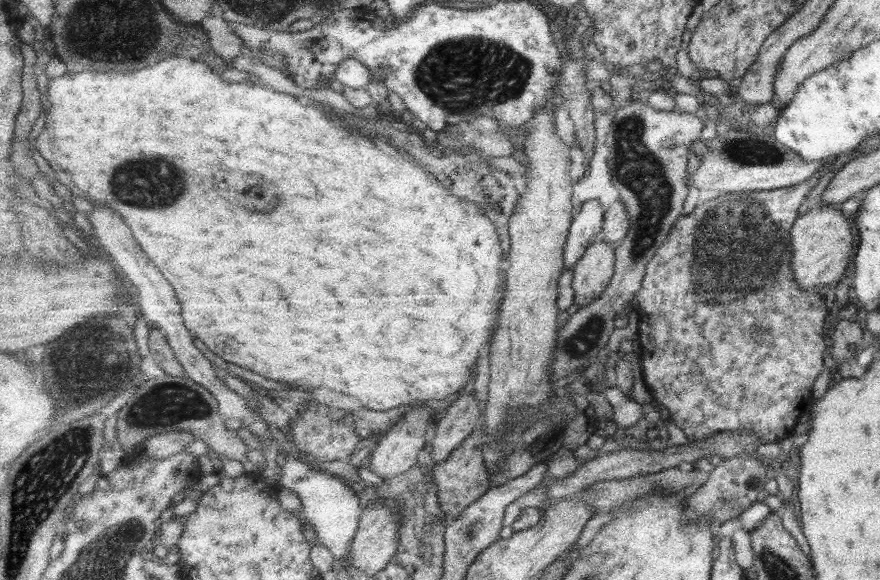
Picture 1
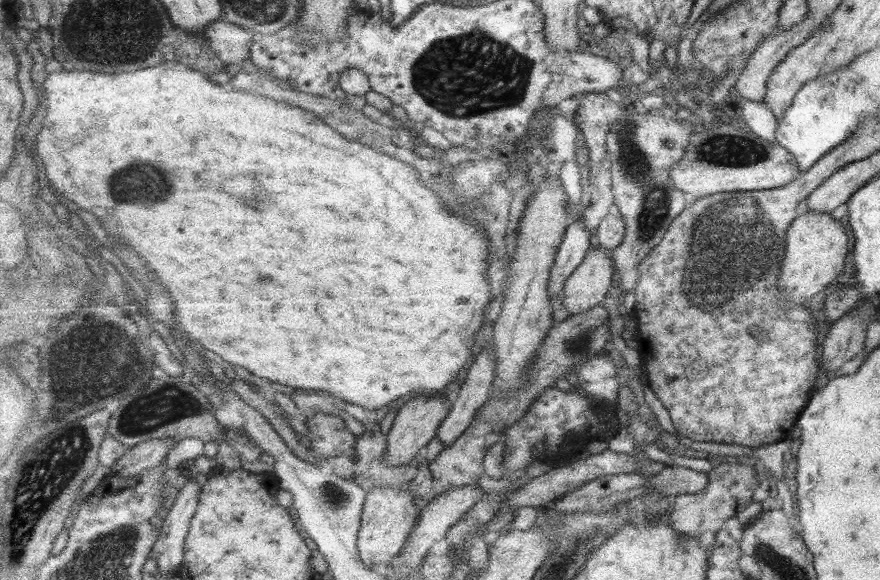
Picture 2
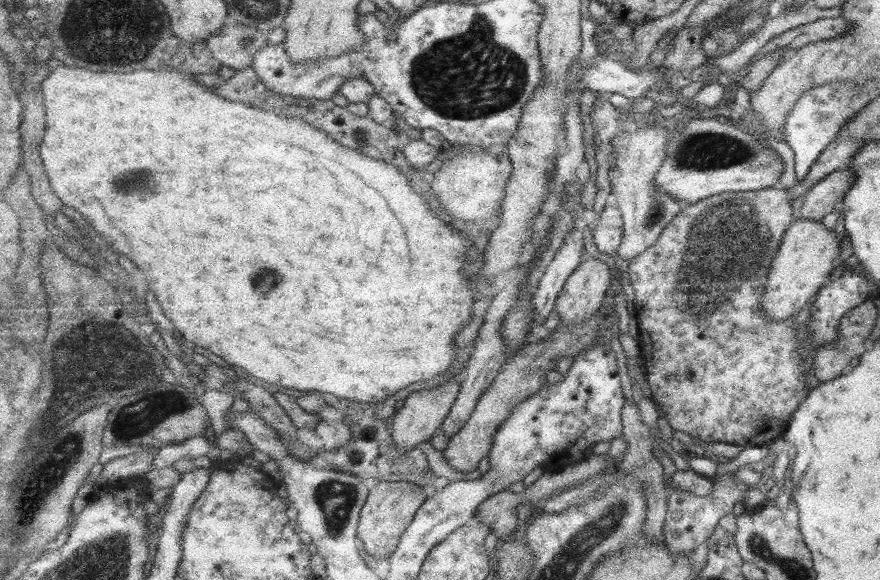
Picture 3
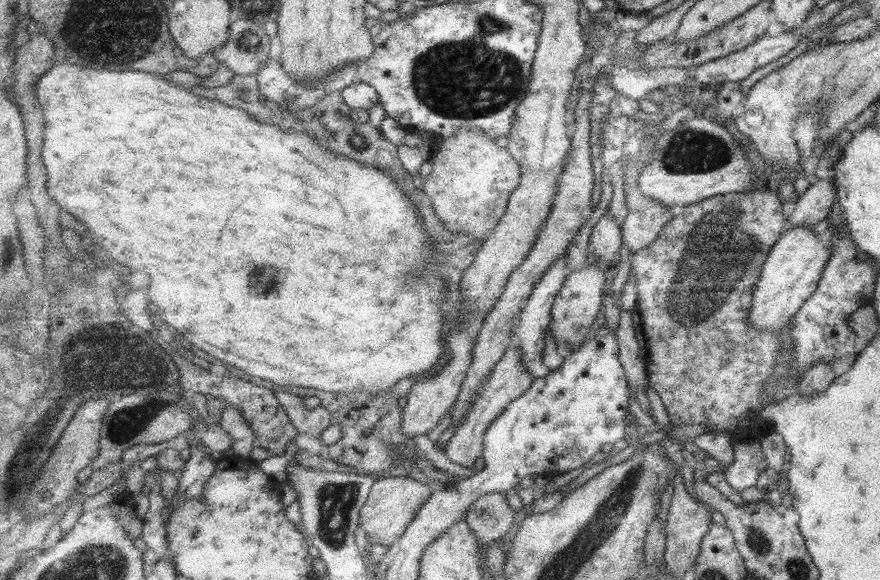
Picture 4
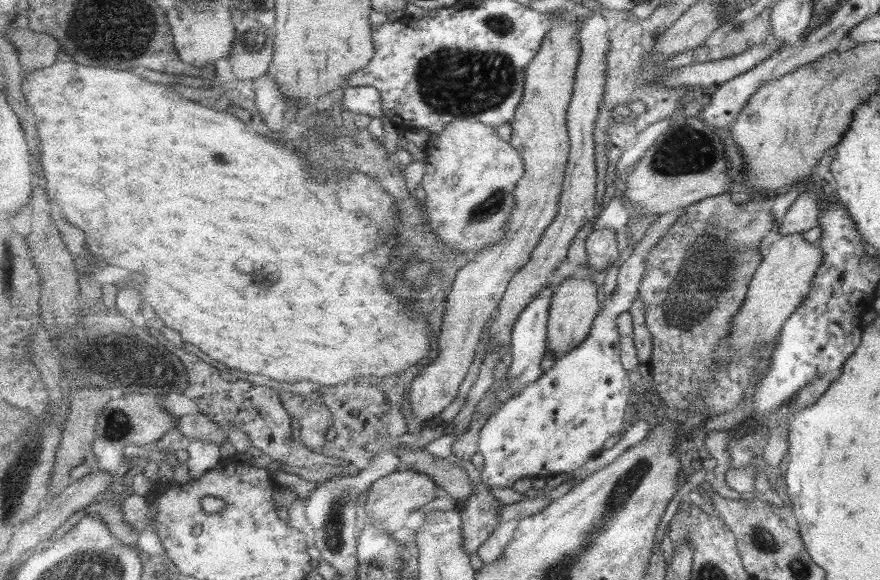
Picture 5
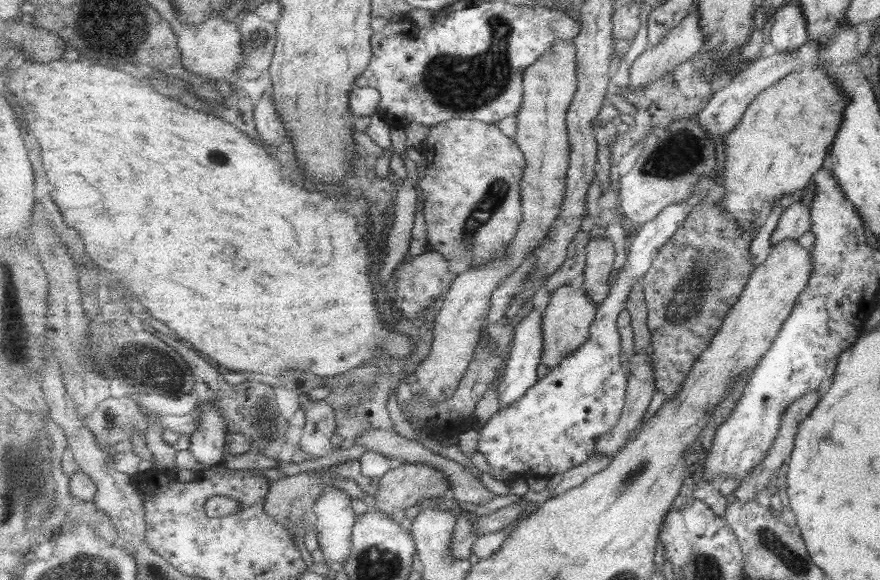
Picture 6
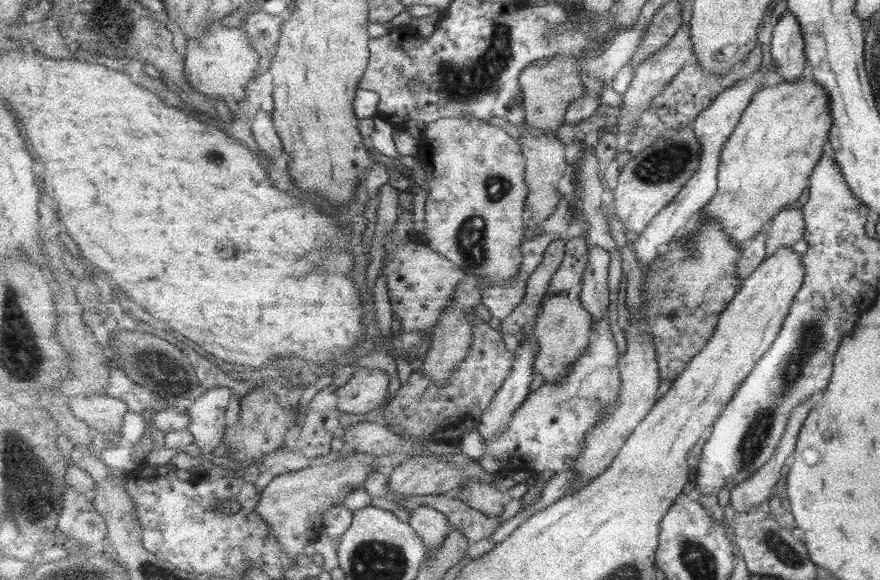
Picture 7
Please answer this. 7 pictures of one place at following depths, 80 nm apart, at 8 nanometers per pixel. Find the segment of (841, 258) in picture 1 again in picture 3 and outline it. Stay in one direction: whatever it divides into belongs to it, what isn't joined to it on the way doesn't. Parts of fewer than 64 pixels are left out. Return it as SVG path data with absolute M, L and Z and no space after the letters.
M797 217L783 235L782 246L773 266L770 283L762 298L763 311L770 318L786 320L811 302L838 270L839 241L833 229L825 229L819 220Z

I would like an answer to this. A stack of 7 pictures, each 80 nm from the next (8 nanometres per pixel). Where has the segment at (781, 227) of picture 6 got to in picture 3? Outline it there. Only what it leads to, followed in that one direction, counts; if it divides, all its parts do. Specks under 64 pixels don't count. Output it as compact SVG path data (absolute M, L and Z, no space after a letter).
M843 168L830 172L819 183L815 183L803 196L802 206L796 210L796 218L808 218L809 220L820 220L839 206L844 192L854 181L854 172Z

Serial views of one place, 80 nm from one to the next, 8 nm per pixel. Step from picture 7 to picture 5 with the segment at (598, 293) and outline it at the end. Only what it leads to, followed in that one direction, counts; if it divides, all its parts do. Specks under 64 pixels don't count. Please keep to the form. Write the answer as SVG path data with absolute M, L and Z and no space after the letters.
M597 228L588 237L589 269L602 271L617 263L621 254L621 235L615 234L613 228Z

